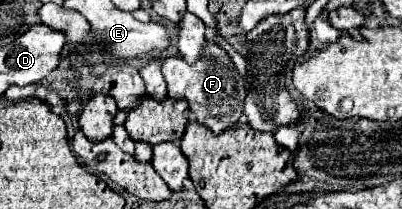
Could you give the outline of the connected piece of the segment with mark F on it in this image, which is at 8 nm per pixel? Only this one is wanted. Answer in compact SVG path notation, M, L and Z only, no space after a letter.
M206 41L196 63L186 63L182 57L166 57L162 61L162 77L166 79L168 95L176 99L188 99L190 111L194 113L196 121L206 125L214 133L238 123L244 109L246 87L238 69L230 61L230 55L218 43Z

